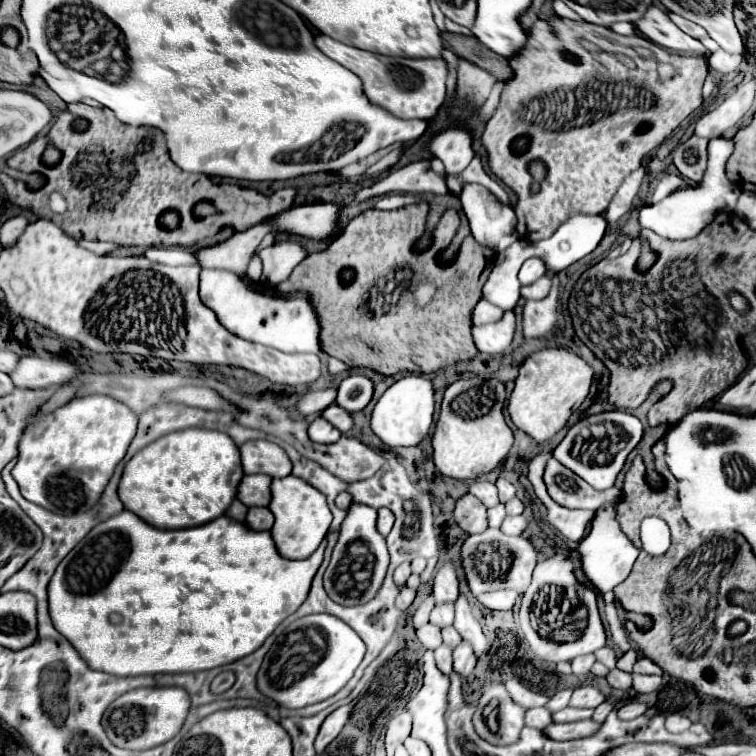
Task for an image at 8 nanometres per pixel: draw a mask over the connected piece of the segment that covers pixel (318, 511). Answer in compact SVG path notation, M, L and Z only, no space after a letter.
M286 476L286 478L276 478L270 484L272 490L272 500L268 504L270 512L274 514L274 526L270 530L274 544L278 552L288 558L288 560L304 560L308 558L324 540L328 526L332 522L332 514L326 506L324 496L306 484L304 480L296 476Z

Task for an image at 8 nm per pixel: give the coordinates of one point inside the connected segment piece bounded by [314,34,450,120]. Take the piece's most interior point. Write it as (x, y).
(407, 87)

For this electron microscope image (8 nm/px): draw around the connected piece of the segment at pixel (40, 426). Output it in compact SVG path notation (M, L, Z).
M110 396L76 398L42 418L32 414L22 432L18 462L12 470L20 494L56 514L86 512L98 502L116 464L124 458L136 424L138 416Z

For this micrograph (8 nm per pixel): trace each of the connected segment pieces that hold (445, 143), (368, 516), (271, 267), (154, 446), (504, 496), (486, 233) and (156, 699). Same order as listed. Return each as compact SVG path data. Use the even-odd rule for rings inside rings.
M446 128L442 132L438 132L432 142L428 144L428 150L440 158L444 162L444 168L448 174L460 174L470 160L474 158L474 150L472 150L472 138L468 134L466 128Z
M352 502L348 508L346 518L340 524L340 536L332 550L330 564L324 572L324 588L332 600L344 606L364 604L372 600L372 596L378 592L386 568L388 568L388 550L384 536L376 530L376 510L372 506Z
M282 240L266 246L264 250L258 252L258 256L262 258L264 264L260 280L274 286L280 280L286 280L294 270L294 266L298 266L308 256L308 252L306 246L302 246L296 240Z
M188 428L170 432L142 448L126 464L118 496L126 510L162 530L192 528L222 516L242 480L238 446L218 430Z
M498 478L498 480L496 480L496 488L498 488L500 502L508 502L510 498L516 496L516 488L514 488L508 480L504 480L504 478Z
M464 184L460 200L470 220L472 236L482 246L502 252L514 240L518 240L514 210L510 206L496 202L484 186Z
M178 686L136 688L136 690L122 694L106 708L102 716L102 726L108 738L118 748L146 750L146 748L154 748L174 738L184 724L188 708L190 708L190 696L184 688L178 688Z

